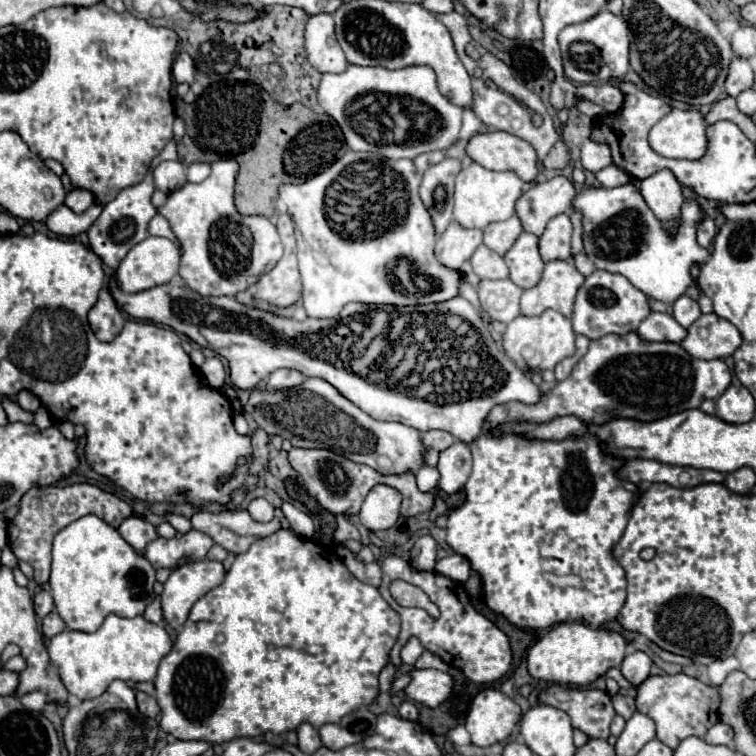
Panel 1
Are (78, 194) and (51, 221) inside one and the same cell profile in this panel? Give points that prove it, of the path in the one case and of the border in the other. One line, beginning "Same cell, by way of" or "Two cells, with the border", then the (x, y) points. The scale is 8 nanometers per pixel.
Two cells, with the border (64, 202), (75, 213), (83, 213), (83, 211), (89, 209), (89, 207), (91, 207), (91, 205), (94, 205), (96, 202)

